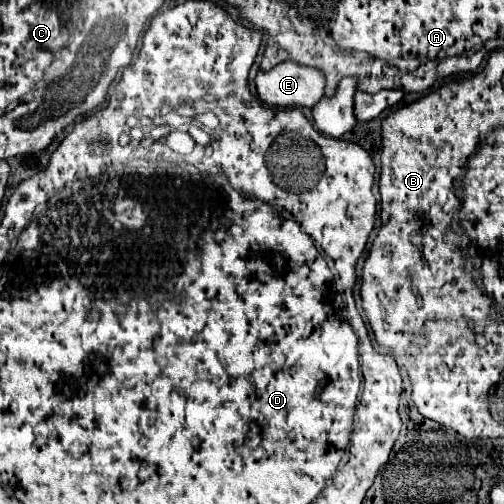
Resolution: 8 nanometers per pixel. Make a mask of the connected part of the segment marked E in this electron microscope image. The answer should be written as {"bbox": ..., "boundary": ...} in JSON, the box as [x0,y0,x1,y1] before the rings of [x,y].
{"bbox":[255,62,325,108],"boundary":[[[283,62],[269,72],[259,72],[255,84],[259,98],[269,106],[313,108],[323,96],[325,78],[323,72],[315,68]]]}

